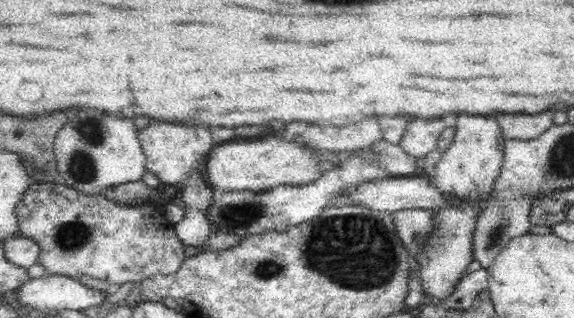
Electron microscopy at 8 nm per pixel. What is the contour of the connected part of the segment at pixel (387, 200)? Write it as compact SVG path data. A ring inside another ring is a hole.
M389 177L384 178L380 182L368 182L363 183L358 187L354 187L356 193L354 193L354 203L368 208L370 210L384 211L384 212L400 212L403 210L430 210L438 211L438 209L444 209L444 207L454 207L456 202L452 202L452 198L448 196L442 196L439 190L432 188L431 183L423 178L408 179L404 177Z

